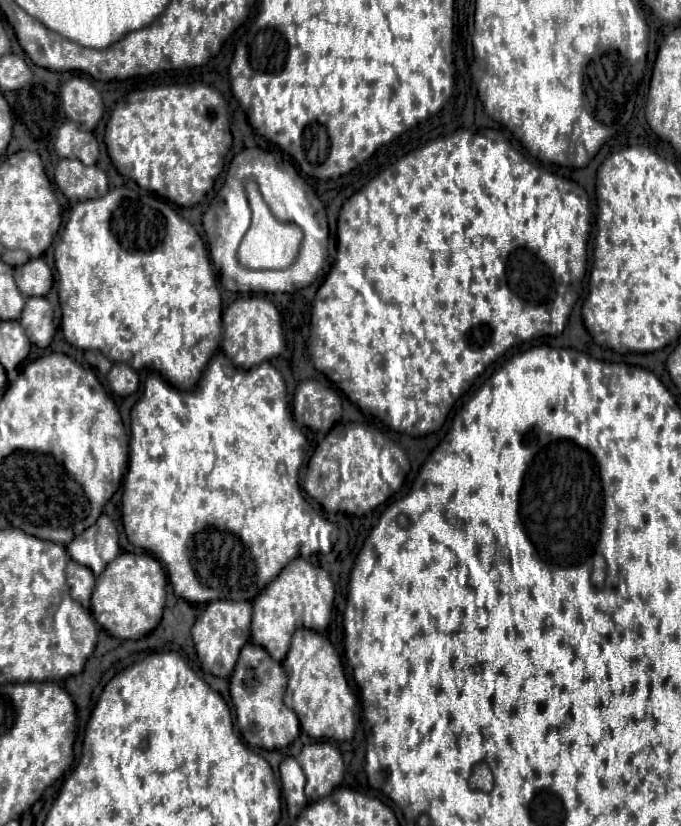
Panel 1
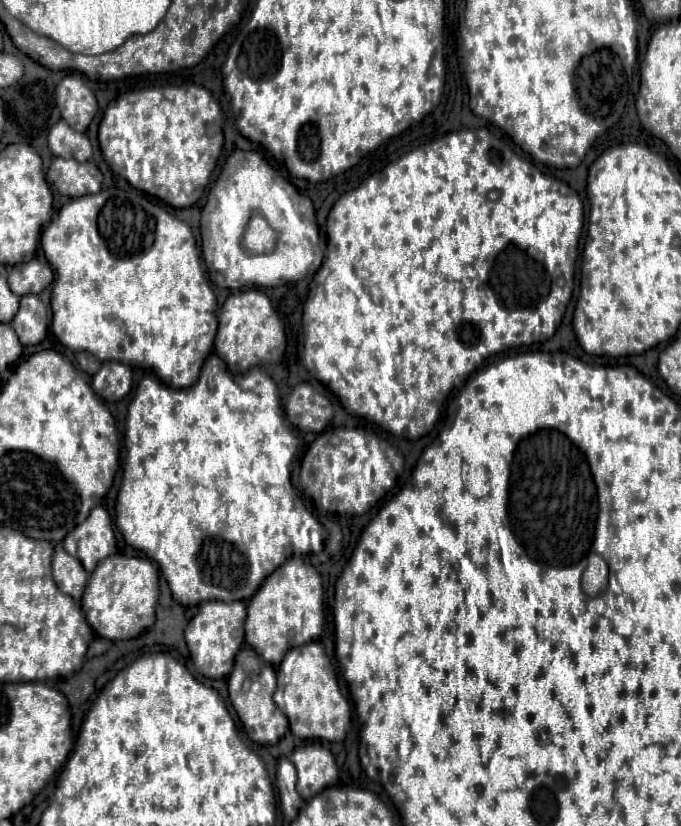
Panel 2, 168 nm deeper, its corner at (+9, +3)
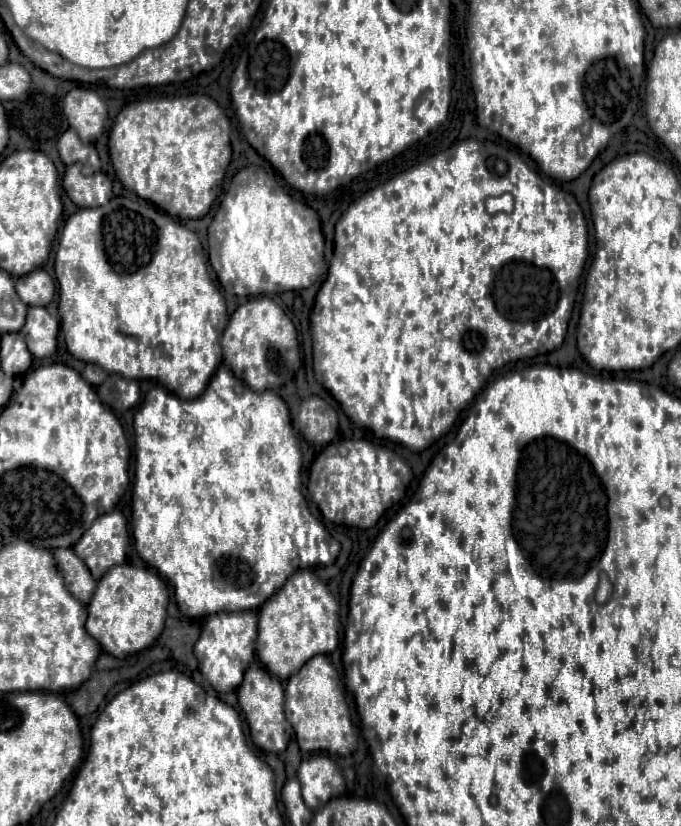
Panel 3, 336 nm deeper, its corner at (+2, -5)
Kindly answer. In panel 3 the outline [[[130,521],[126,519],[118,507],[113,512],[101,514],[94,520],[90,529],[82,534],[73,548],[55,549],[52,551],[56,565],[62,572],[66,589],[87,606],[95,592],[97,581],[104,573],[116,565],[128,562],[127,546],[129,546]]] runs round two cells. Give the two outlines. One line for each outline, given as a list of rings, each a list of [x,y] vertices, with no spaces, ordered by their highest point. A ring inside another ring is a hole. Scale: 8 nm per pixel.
[[[118,507],[113,512],[101,514],[94,520],[90,529],[82,534],[74,545],[74,553],[86,563],[92,577],[99,581],[110,568],[116,565],[125,565],[128,562],[127,546],[129,546],[130,521],[126,519]]]
[[[73,548],[55,549],[52,554],[64,577],[66,589],[87,606],[95,592],[97,580],[92,577],[86,563],[74,553]]]

